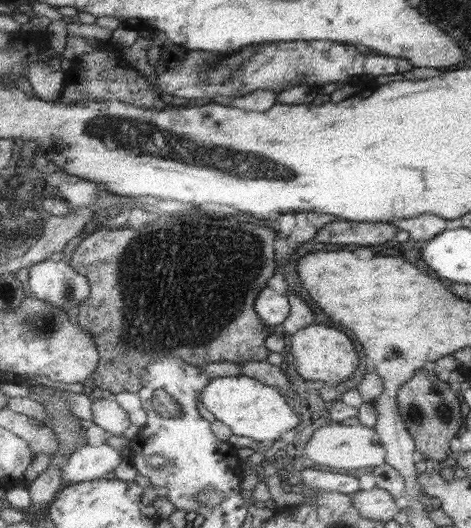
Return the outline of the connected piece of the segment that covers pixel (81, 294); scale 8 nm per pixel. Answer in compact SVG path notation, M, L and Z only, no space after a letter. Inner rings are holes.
M46 260L30 268L29 289L33 297L75 315L90 297L90 281L74 271L71 262Z

